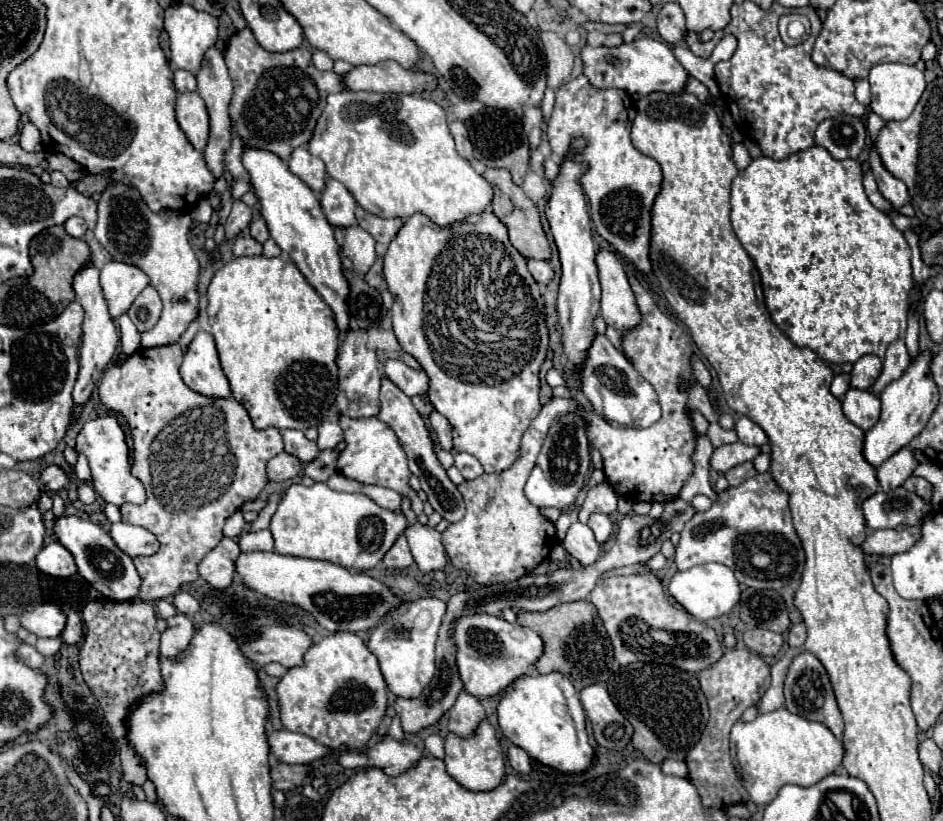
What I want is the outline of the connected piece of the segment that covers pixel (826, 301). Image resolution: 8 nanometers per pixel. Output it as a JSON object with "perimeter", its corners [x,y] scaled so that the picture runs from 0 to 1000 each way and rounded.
{"perimeter":[[[863,177],[855,184],[842,186],[840,191],[834,191],[829,196],[817,194],[817,191],[804,191],[800,194],[789,208],[785,208],[778,220],[776,220],[776,276],[780,289],[785,291],[787,301],[793,306],[793,311],[797,313],[800,323],[806,330],[808,337],[808,352],[810,352],[810,362],[812,362],[812,374],[819,384],[819,391],[846,420],[846,423],[855,423],[861,425],[870,437],[878,440],[878,442],[908,442],[914,432],[931,432],[933,437],[940,430],[940,423],[948,415],[948,413],[957,413],[961,406],[961,381],[965,374],[963,367],[963,354],[967,352],[967,325],[965,325],[965,298],[959,291],[959,284],[954,284],[946,267],[935,259],[933,255],[929,255],[918,235],[916,235],[916,225],[914,225],[914,201],[908,194],[895,194],[895,196],[887,196],[878,181]]]}

